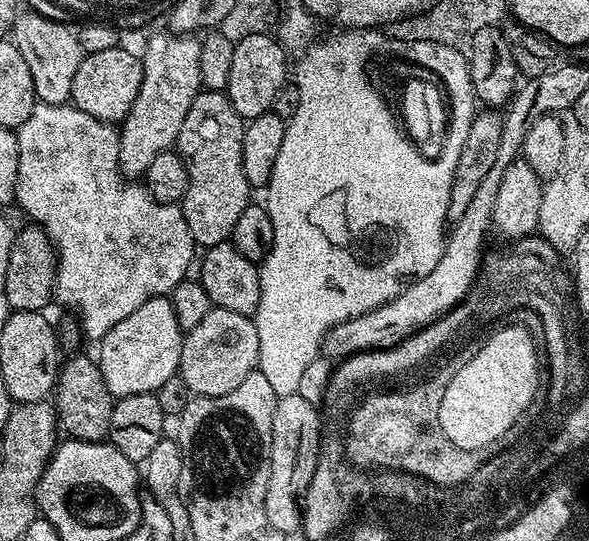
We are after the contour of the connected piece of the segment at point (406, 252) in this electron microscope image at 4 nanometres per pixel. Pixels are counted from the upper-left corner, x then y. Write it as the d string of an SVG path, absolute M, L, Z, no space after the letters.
M341 36L341 40L330 41L330 47L326 50L313 50L310 55L301 60L301 64L295 68L295 83L299 90L299 110L295 110L295 114L289 119L285 126L283 134L283 146L279 146L279 154L275 157L275 167L271 169L271 178L267 187L264 189L263 207L267 210L267 214L271 218L271 230L273 231L273 241L269 247L269 253L265 255L264 260L260 261L259 271L261 281L259 282L259 306L255 313L255 323L259 330L259 358L257 359L257 368L266 376L268 384L271 385L271 390L275 390L278 398L282 396L296 396L299 390L299 381L303 374L303 369L311 362L311 358L315 358L322 351L325 334L329 332L339 322L347 322L351 318L355 318L359 314L367 314L371 310L375 310L379 306L386 304L388 300L394 300L401 291L409 284L415 283L419 278L423 278L427 274L431 274L431 270L435 270L439 258L445 253L445 241L447 239L447 204L441 204L441 198L447 198L447 194L451 194L451 186L453 185L452 173L444 165L425 164L426 160L421 160L421 156L416 156L413 148L409 148L404 141L395 138L386 122L385 108L381 108L381 100L377 100L377 96L373 96L373 92L369 88L369 84L365 84L365 75L363 74L363 65L365 65L365 52L369 52L369 48L365 48L365 44L373 44L373 36L369 36L369 40L365 40L365 36Z

